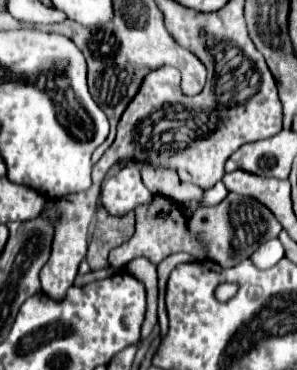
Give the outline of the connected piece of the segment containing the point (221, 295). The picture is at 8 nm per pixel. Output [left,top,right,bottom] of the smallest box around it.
[216,282,238,302]

